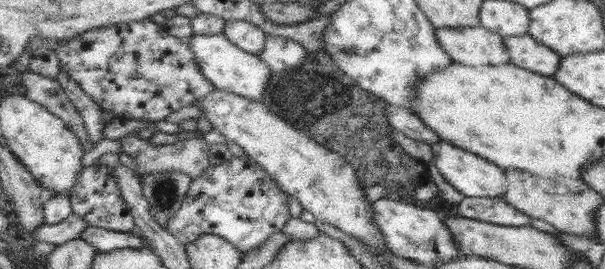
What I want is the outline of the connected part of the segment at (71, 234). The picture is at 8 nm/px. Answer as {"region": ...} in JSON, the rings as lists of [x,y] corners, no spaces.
{"region":[[[72,212],[68,219],[58,223],[58,225],[42,225],[36,233],[30,234],[37,242],[44,241],[54,244],[63,244],[72,240],[80,239],[82,233],[90,227],[86,217],[79,216]]]}

